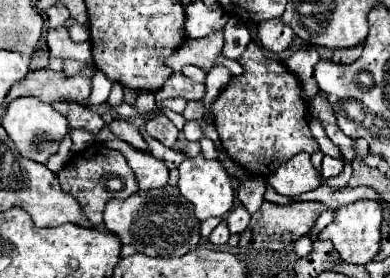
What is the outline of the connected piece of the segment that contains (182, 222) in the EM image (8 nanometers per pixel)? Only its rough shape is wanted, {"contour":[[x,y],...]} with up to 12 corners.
{"contour":[[178,187],[112,199],[104,225],[148,257],[200,241]]}

